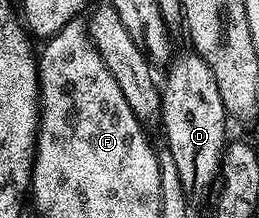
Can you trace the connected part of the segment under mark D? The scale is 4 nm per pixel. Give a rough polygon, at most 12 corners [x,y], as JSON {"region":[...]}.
{"region":[[179,52],[160,124],[186,191],[218,180],[227,114],[198,53]]}

